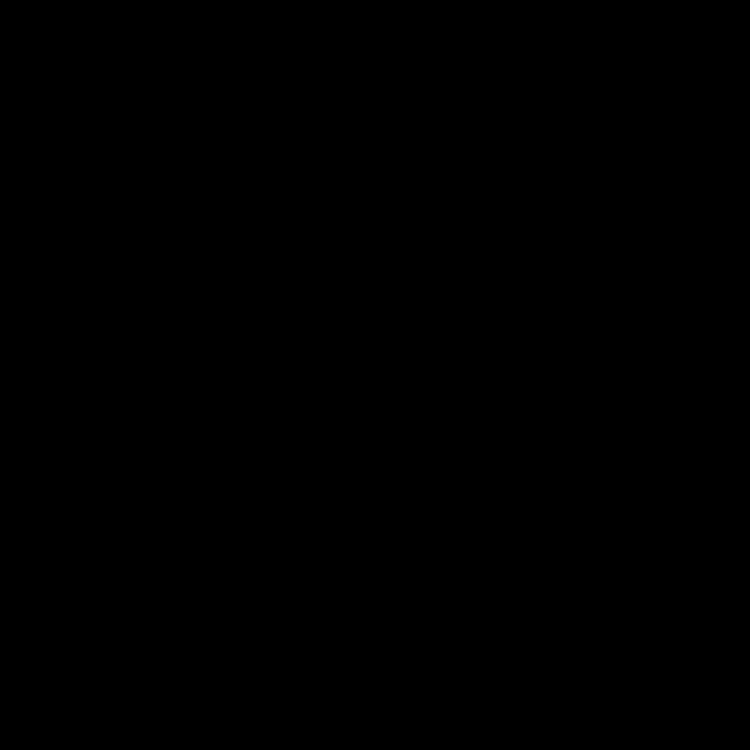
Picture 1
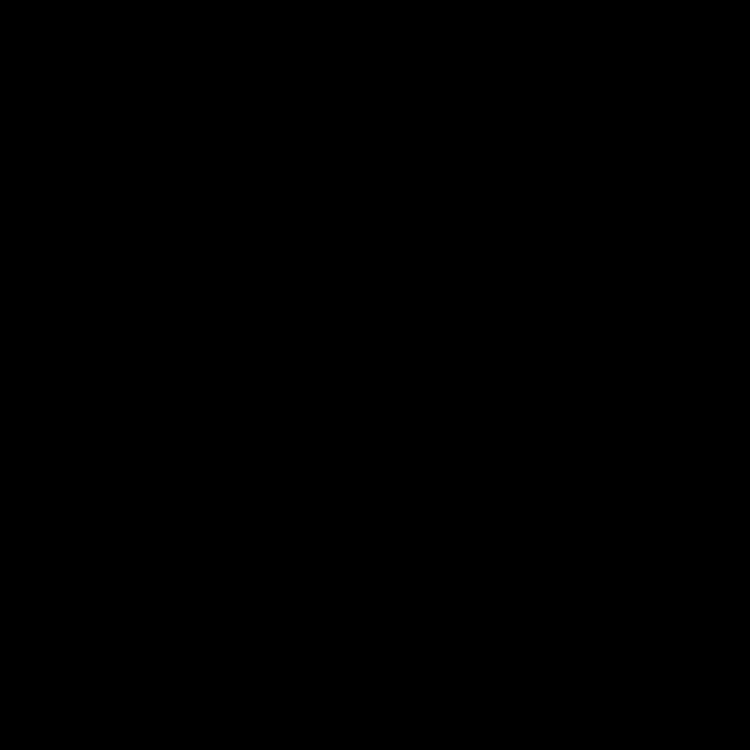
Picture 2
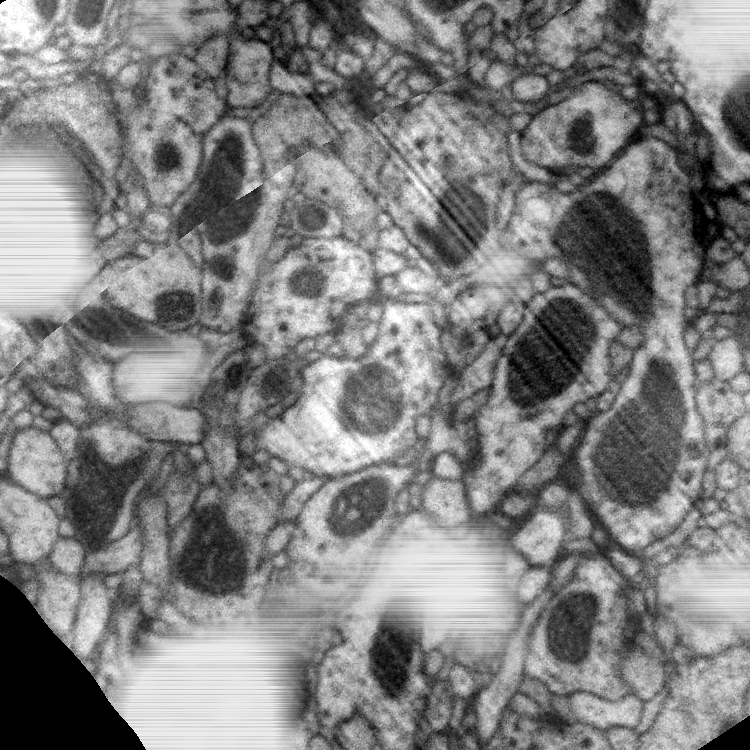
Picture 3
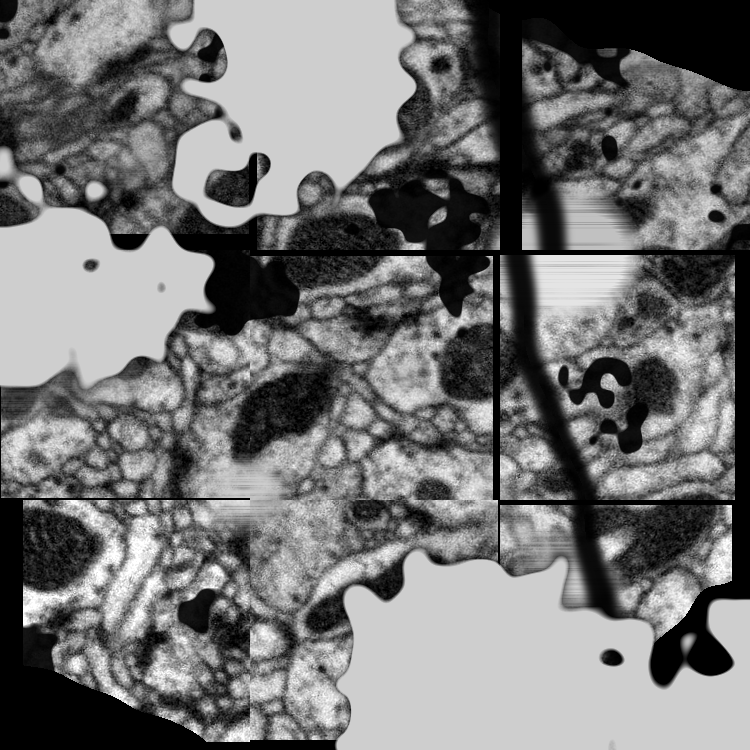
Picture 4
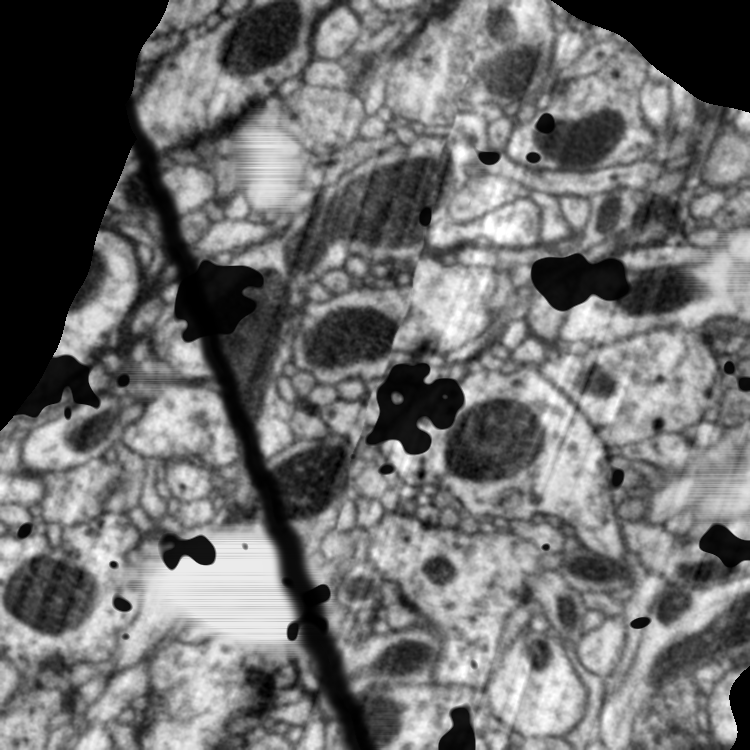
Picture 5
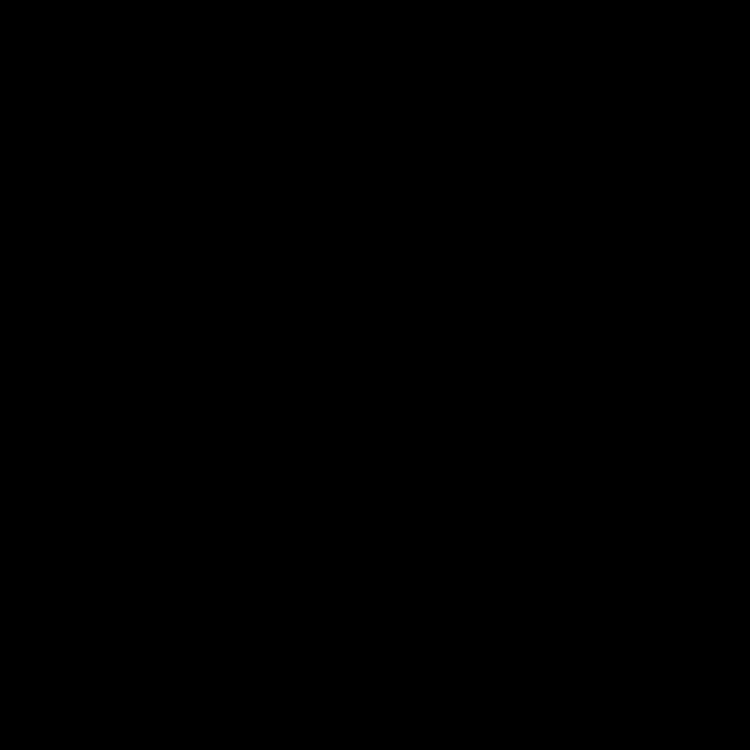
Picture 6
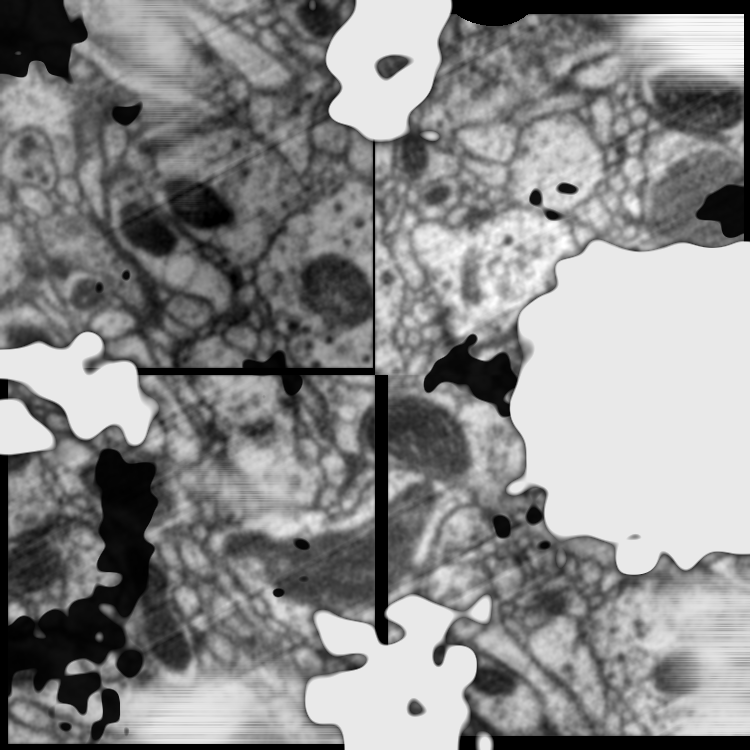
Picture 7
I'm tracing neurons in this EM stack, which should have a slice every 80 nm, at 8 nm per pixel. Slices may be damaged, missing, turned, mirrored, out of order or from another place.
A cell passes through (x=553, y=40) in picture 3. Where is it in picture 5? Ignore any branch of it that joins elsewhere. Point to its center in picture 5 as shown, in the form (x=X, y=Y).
(x=71, y=496)

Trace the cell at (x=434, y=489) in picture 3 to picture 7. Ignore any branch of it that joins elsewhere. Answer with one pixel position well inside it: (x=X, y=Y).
(x=190, y=311)

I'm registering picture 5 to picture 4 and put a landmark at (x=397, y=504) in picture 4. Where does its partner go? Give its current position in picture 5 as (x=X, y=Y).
(x=393, y=589)

